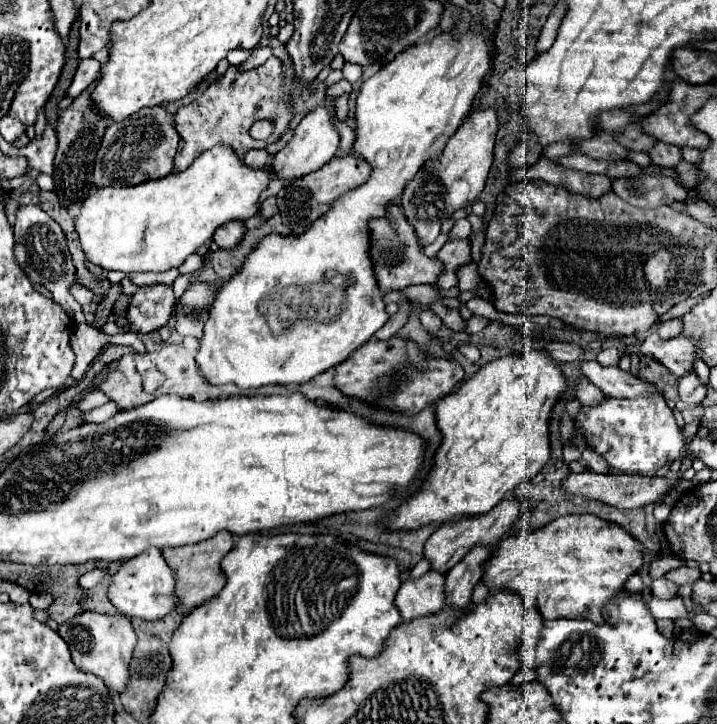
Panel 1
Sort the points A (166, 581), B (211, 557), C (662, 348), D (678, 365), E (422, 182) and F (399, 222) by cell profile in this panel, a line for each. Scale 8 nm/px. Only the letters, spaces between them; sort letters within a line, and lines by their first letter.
A
B
C D
E
F

